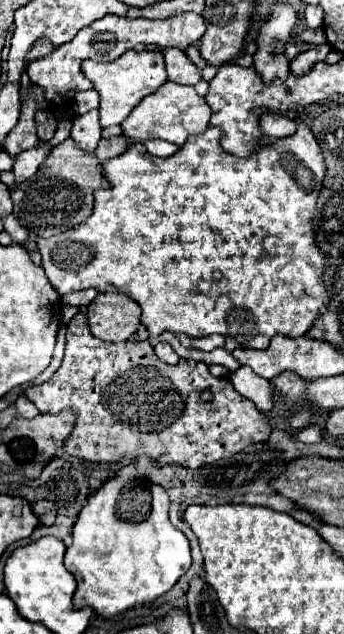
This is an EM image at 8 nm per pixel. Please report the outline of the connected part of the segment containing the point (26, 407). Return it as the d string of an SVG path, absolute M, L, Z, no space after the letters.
M24 395L18 397L18 401L16 401L16 409L18 409L18 415L20 415L20 417L26 417L26 419L32 419L32 417L38 415L36 405L34 405L32 401L28 401Z

